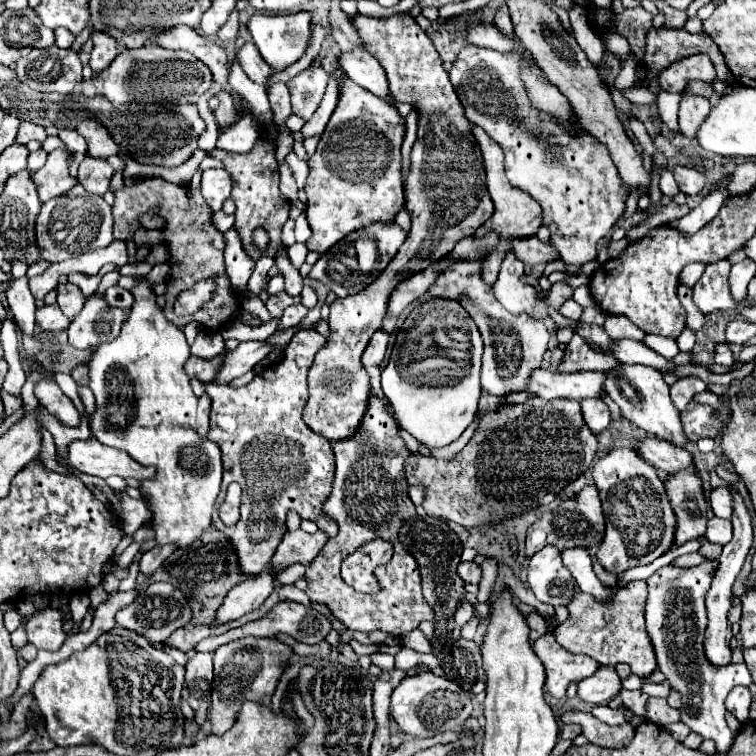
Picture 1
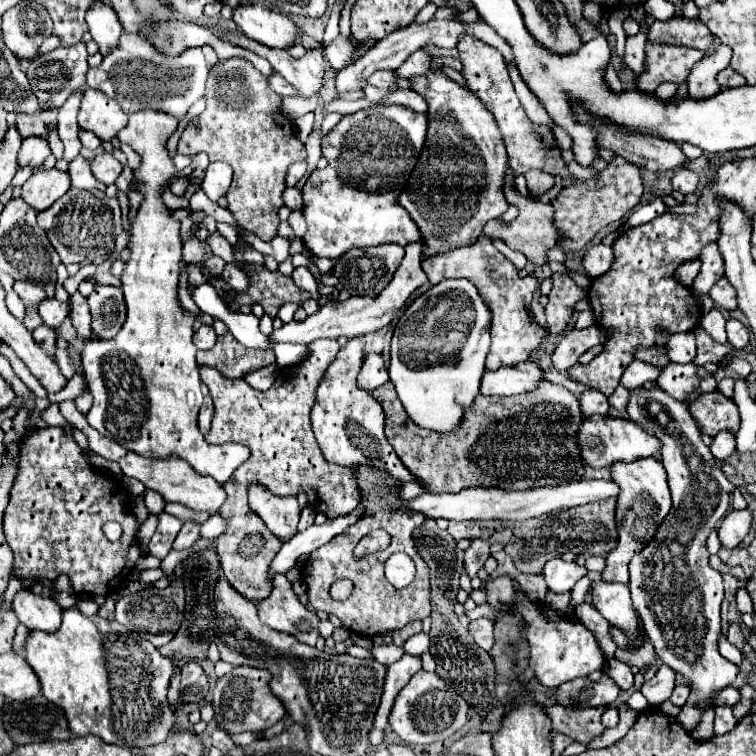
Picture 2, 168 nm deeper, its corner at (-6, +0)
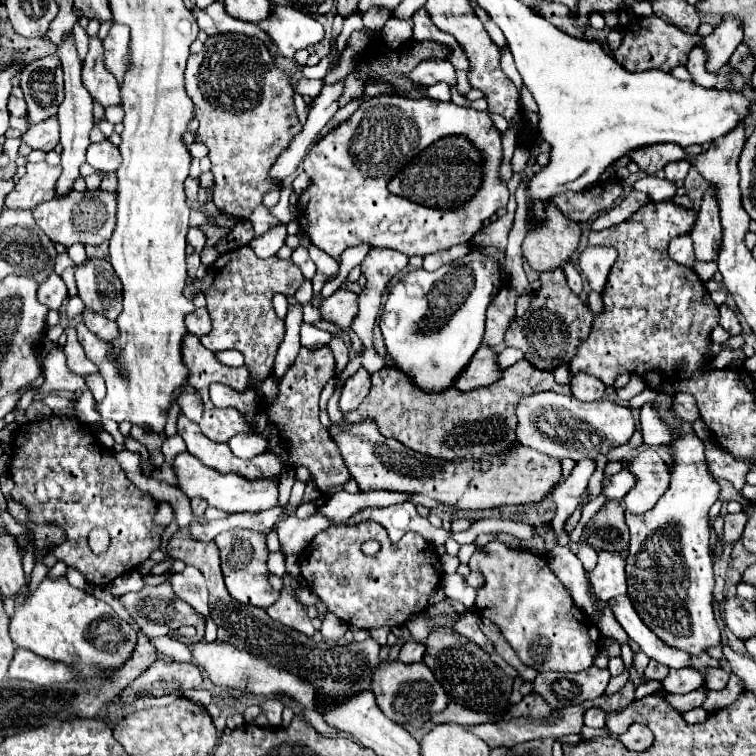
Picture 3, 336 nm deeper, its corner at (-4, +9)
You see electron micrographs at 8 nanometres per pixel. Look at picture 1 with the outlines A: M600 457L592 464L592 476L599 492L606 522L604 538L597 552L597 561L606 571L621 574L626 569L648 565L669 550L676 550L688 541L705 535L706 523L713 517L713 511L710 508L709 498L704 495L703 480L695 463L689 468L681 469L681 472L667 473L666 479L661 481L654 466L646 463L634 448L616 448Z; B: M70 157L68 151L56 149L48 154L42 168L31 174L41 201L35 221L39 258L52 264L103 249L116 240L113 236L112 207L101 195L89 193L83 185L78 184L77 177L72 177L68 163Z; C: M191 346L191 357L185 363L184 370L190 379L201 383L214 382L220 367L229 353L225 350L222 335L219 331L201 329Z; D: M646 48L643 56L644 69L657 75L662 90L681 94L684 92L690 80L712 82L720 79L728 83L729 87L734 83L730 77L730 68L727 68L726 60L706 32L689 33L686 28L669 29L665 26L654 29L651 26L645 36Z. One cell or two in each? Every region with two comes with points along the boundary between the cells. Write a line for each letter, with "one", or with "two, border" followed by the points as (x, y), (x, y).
A: two, border (663, 481), (666, 497), (675, 515), (672, 548)
B: two, border (77, 184), (66, 192), (41, 203)
C: two, border (224, 349), (221, 353), (208, 359), (194, 355), (191, 356)
D: two, border (658, 75), (675, 60), (684, 56), (702, 53), (709, 58), (717, 77)

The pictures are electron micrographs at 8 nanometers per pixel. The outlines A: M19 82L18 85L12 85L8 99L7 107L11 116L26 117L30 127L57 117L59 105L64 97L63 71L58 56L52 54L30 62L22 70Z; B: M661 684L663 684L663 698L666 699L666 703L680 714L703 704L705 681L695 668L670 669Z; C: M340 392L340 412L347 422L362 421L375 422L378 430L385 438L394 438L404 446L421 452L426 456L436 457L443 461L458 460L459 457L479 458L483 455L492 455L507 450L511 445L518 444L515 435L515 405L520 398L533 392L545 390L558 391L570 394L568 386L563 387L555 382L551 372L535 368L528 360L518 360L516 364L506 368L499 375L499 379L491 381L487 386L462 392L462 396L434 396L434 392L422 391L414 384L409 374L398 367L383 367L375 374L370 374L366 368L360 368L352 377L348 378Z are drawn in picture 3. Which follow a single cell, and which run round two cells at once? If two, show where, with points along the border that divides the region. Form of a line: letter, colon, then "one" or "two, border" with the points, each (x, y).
A: two, border (19, 84), (23, 100), (26, 104), (25, 116)
B: two, border (703, 688), (683, 694), (664, 693)
C: two, border (371, 374), (369, 389), (364, 399), (353, 410), (343, 414)

